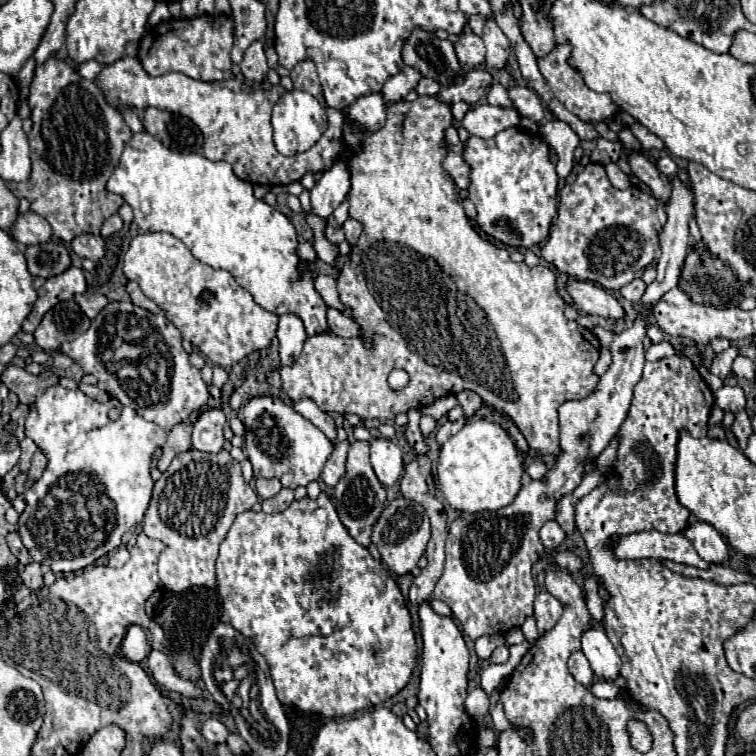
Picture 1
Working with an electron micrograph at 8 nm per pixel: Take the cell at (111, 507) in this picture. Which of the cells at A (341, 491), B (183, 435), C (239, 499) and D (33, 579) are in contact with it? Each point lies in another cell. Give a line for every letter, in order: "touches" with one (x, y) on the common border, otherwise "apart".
A: apart
B: touches (165, 441)
C: touches (149, 502)
D: touches (40, 563)

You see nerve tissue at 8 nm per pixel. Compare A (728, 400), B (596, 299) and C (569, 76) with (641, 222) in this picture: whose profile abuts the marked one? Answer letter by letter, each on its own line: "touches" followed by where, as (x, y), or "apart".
A: apart
B: touches (594, 283)
C: apart

